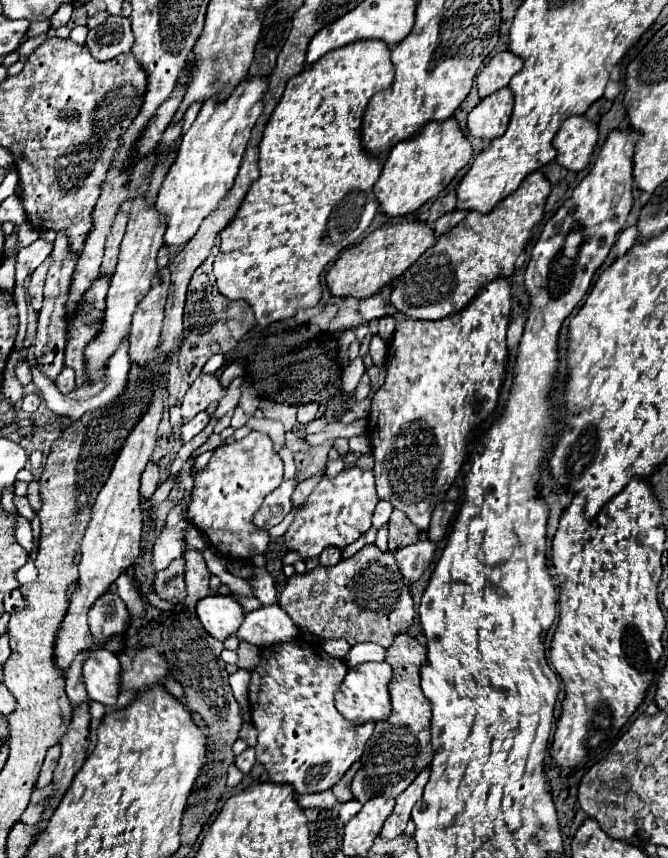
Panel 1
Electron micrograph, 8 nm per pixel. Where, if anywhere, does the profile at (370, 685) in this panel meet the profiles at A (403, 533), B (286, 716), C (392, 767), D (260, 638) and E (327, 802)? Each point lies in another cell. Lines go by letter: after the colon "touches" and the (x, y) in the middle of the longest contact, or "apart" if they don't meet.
A: apart
B: touches (341, 713)
C: touches (388, 692)
D: apart
E: apart

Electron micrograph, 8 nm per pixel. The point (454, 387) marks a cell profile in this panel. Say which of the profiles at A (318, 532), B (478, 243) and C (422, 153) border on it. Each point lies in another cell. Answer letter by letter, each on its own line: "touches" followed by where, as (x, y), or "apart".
A: touches (374, 484)
B: touches (477, 293)
C: apart

